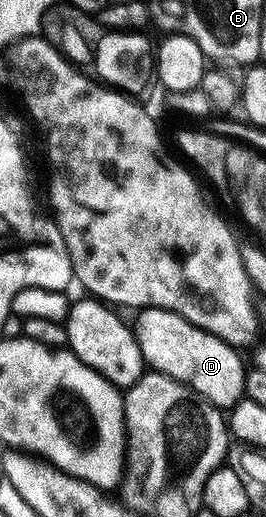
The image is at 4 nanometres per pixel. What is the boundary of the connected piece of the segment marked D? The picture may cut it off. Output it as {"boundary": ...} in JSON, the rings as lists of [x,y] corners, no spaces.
{"boundary":[[[142,309],[135,317],[136,342],[149,370],[165,373],[188,385],[221,411],[231,410],[244,397],[246,364],[236,354],[239,353],[237,346],[226,344],[213,333],[190,324],[182,315],[165,309]]]}

